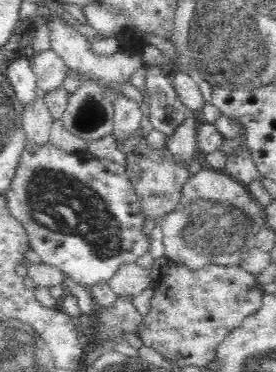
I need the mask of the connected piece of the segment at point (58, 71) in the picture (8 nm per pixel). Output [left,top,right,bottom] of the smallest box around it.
[31,47,68,93]

